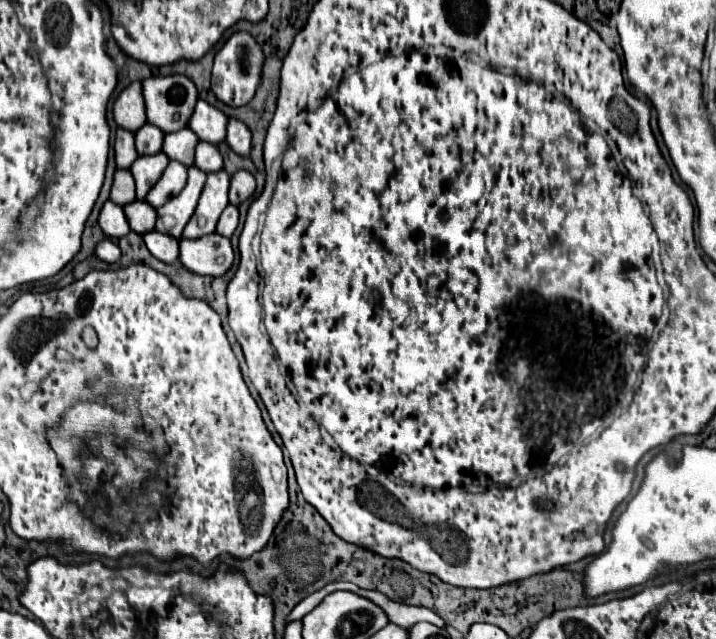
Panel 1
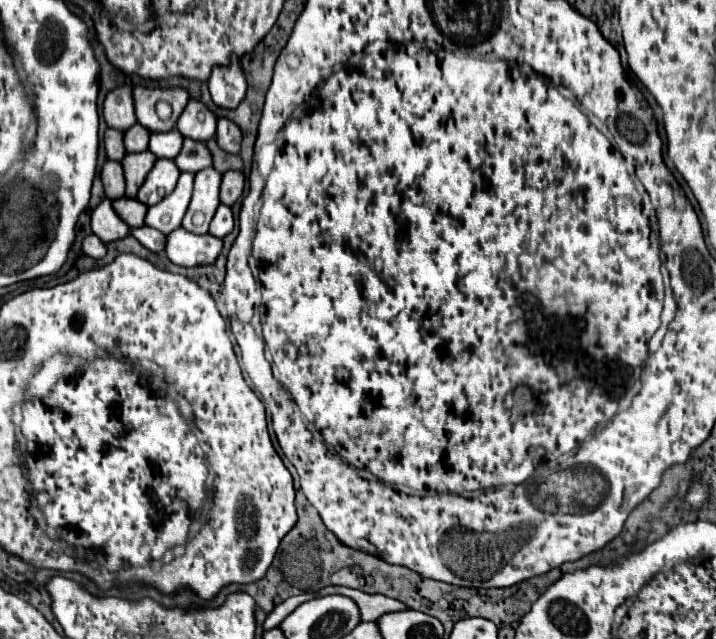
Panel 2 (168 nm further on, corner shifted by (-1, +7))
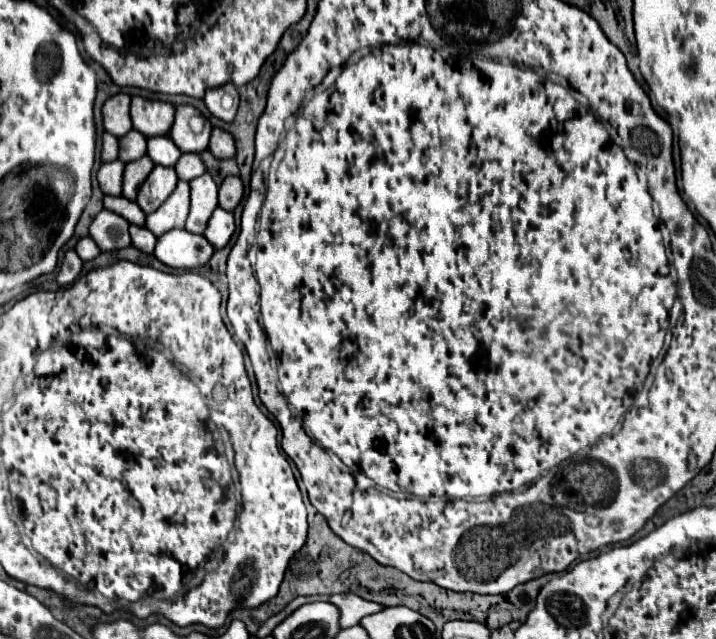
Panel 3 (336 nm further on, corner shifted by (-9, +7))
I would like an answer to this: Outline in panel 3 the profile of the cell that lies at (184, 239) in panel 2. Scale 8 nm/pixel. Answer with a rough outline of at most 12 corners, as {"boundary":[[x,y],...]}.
{"boundary":[[172,229],[158,237],[156,259],[174,269],[202,267],[212,245]]}

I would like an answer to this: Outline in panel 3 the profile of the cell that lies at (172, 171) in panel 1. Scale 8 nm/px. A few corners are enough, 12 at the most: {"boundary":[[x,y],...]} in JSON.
{"boundary":[[158,167],[142,183],[136,203],[152,213],[170,197],[178,177]]}

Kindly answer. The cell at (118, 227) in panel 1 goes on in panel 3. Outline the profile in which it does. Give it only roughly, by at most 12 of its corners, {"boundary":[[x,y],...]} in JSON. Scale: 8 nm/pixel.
{"boundary":[[104,209],[90,223],[100,251],[130,245],[128,225]]}

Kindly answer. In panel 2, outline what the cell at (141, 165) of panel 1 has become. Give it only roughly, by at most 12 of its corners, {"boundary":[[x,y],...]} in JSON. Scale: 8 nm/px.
{"boundary":[[128,153],[122,159],[126,197],[136,197],[156,155]]}

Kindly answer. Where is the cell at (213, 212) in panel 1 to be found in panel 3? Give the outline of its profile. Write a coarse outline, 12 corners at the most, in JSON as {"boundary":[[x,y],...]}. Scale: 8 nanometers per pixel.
{"boundary":[[204,173],[190,181],[184,229],[204,233],[218,207],[218,187]]}

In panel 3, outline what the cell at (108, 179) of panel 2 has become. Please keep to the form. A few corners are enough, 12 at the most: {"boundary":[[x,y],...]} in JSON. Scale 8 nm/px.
{"boundary":[[104,163],[96,179],[104,195],[122,195],[124,163]]}

